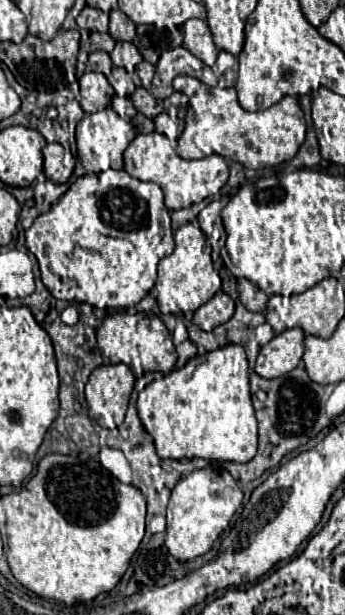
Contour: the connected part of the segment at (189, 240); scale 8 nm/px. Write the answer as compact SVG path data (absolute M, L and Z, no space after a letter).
M188 223L174 233L174 251L158 263L158 281L154 287L156 301L162 313L192 313L204 305L222 286L221 278L213 267L212 247L196 223Z

